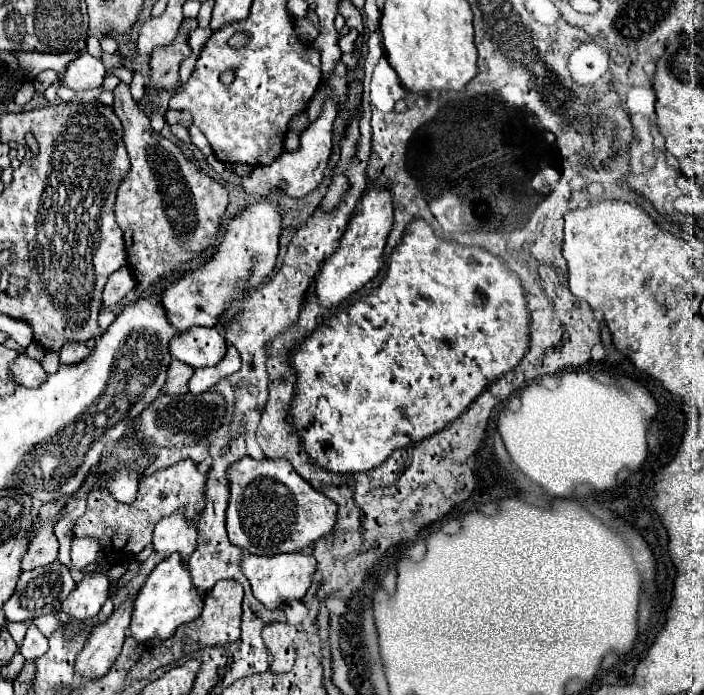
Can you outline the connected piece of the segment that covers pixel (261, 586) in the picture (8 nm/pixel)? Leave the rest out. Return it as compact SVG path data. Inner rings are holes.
M251 553L243 555L241 571L247 575L255 599L259 599L269 611L283 609L289 601L301 601L313 583L313 573L317 569L317 561L311 553L281 553L277 557L257 557Z

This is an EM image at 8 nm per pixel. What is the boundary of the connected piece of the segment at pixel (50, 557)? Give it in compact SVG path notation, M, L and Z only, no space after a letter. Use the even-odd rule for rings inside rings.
M45 523L45 525L41 525L39 533L31 539L31 543L21 559L21 569L29 571L35 567L49 565L57 559L57 553L59 553L59 541L53 533L53 527Z

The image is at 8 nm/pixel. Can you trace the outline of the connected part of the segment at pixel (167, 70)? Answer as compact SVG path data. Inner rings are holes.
M187 17L183 25L177 31L177 37L173 43L155 47L155 53L151 55L151 87L147 89L147 95L151 95L151 89L159 87L177 87L179 83L179 65L185 57L191 55L189 47L189 33L197 29L197 19Z

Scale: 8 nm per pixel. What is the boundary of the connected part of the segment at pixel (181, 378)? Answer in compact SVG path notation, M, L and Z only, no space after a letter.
M173 359L171 365L169 365L167 383L163 385L161 391L167 393L167 395L185 395L185 393L189 393L187 383L193 377L193 373L195 373L195 369L191 365L185 365L185 363Z

